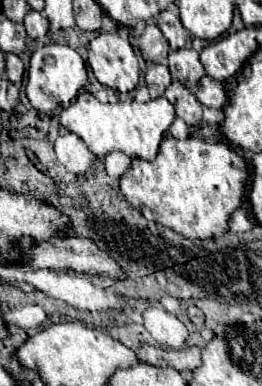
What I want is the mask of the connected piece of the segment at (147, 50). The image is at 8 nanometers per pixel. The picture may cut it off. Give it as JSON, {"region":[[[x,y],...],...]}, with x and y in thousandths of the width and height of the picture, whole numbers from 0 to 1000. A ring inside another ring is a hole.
{"region":[[[584,52],[561,57],[546,88],[531,93],[523,119],[561,166],[615,166],[637,155],[637,135],[645,135],[637,98],[622,98],[615,78],[599,73],[599,62]]]}

